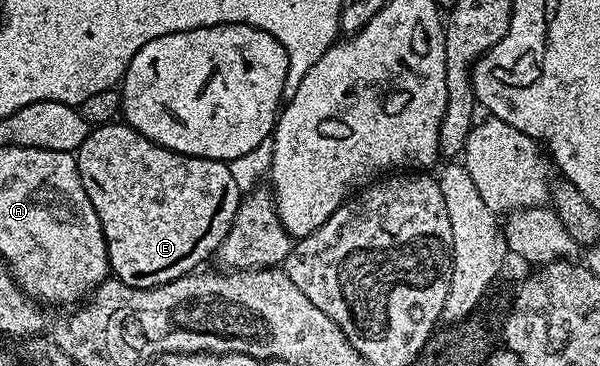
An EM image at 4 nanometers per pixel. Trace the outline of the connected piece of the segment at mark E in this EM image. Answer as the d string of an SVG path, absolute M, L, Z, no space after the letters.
M117 120L110 122L107 126L92 127L83 140L83 144L77 147L75 153L77 155L79 176L83 180L83 188L91 200L91 204L99 216L99 224L103 228L112 277L119 279L123 284L127 284L131 288L155 288L176 278L182 278L185 274L194 273L200 267L197 266L200 262L205 262L208 258L212 259L216 255L217 249L221 247L222 240L227 236L227 232L235 220L235 212L239 208L243 197L243 191L235 184L234 177L231 176L228 162L200 158L199 156L187 156L174 150L168 150L151 140L147 140L147 136L135 132L131 127Z

